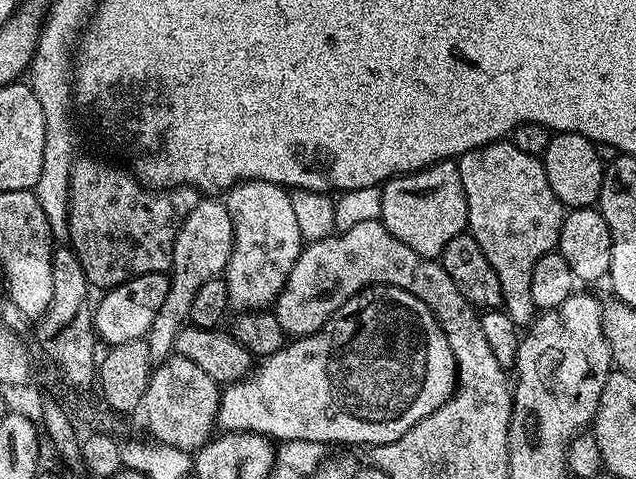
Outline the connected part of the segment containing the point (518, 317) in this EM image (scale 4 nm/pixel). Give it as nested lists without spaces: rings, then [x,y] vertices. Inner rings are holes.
[[[507,139],[470,150],[459,157],[458,163],[468,203],[467,231],[486,254],[486,262],[494,266],[494,274],[498,274],[502,311],[518,329],[527,329],[538,315],[530,287],[534,266],[538,258],[557,251],[566,215],[564,203],[550,190],[543,159],[518,150]]]

